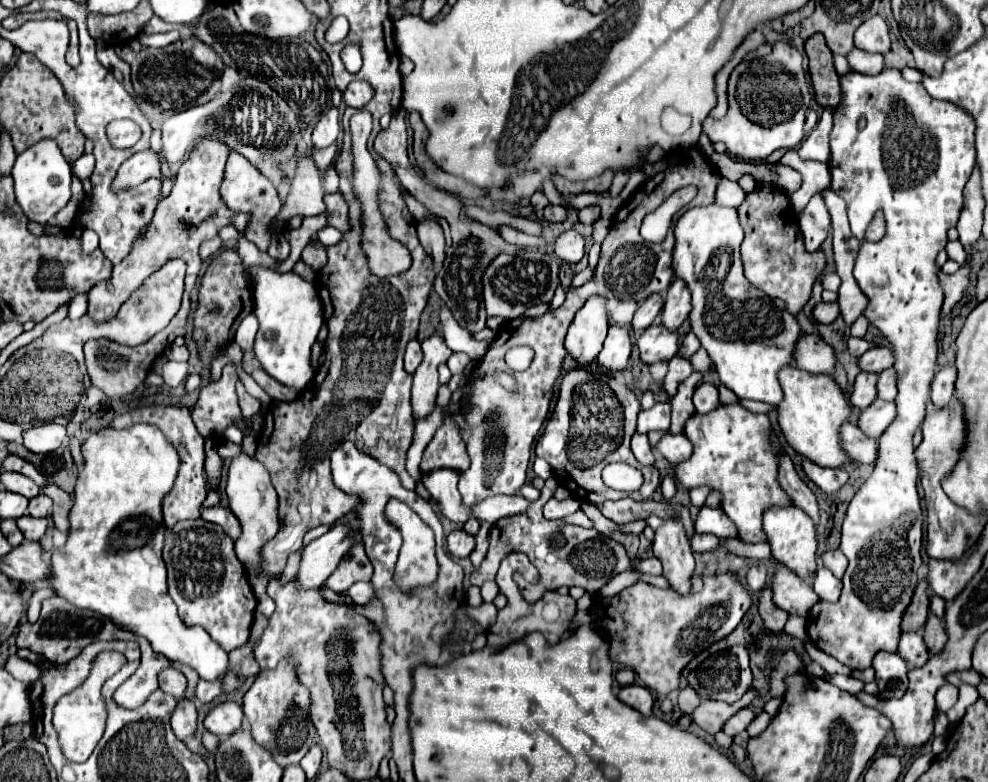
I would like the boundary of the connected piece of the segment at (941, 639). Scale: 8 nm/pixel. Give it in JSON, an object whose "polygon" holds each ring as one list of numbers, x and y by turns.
{"polygon":[[929,613,929,617,927,617,927,623,925,623,925,643,927,643,927,649,929,649,931,655,939,653,945,647,945,643,947,643,945,627,943,627,941,619,935,613]]}

